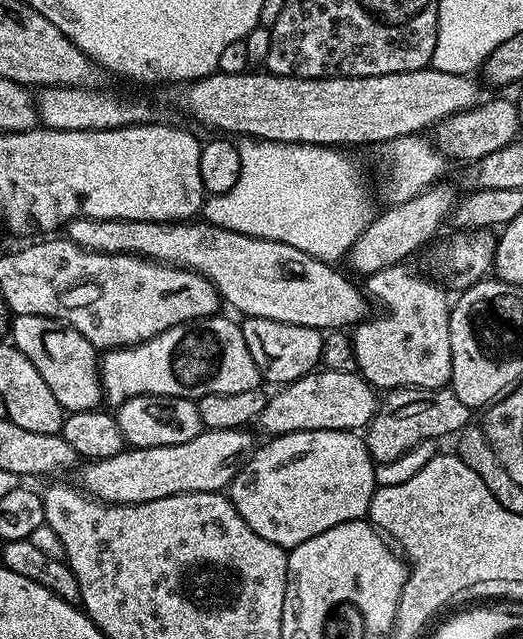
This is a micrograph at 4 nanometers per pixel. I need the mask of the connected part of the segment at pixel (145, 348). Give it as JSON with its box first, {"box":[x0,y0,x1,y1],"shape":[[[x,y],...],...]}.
{"box":[100,313,263,405],"shape":[[[219,313],[208,319],[193,319],[190,323],[164,329],[164,333],[143,343],[107,350],[100,359],[105,402],[117,405],[141,395],[163,395],[197,401],[212,393],[244,393],[248,389],[259,389],[263,377],[260,369],[256,369],[256,361],[252,361],[252,353],[248,353],[248,345],[244,345],[241,326],[225,319],[224,315]]]}

